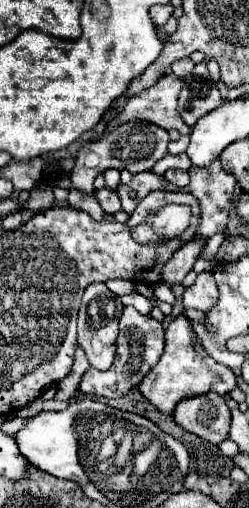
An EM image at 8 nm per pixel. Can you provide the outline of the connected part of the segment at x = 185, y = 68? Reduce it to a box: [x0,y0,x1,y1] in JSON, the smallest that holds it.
[171,59,195,77]

